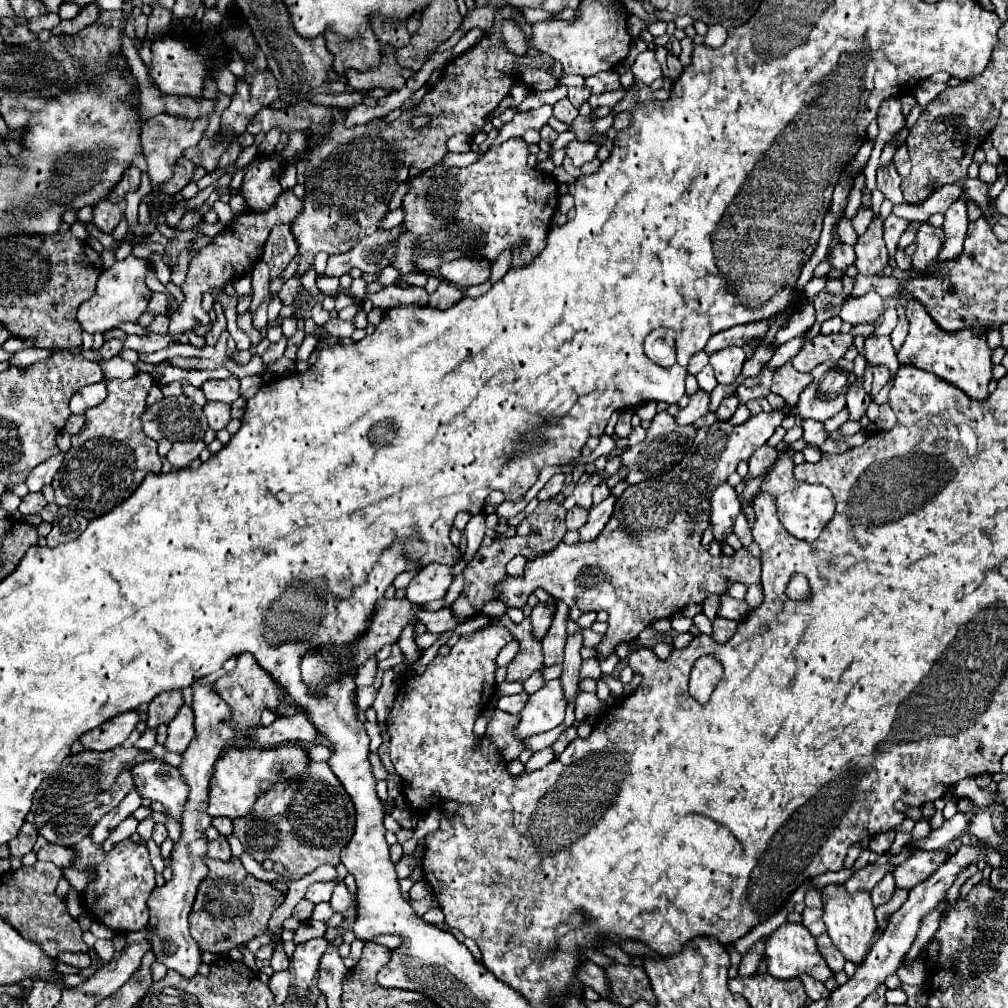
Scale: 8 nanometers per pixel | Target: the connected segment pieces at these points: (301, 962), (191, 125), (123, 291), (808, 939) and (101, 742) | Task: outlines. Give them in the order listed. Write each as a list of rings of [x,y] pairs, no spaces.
[[[315,938],[296,946],[294,954],[292,954],[292,970],[294,970],[294,982],[292,982],[292,990],[294,996],[304,1000],[314,986],[319,968],[319,962],[328,948],[328,941],[324,938]]]
[[[160,114],[160,116],[146,120],[146,124],[142,128],[142,144],[144,144],[144,158],[148,162],[148,176],[152,182],[152,190],[158,190],[160,184],[170,180],[170,176],[174,174],[172,168],[174,168],[176,160],[184,154],[186,148],[192,148],[202,140],[202,132],[206,126],[208,126],[208,118],[202,118],[198,122],[190,122],[180,116]]]
[[[128,256],[122,262],[116,262],[110,270],[104,270],[98,278],[96,284],[96,294],[82,302],[78,308],[78,322],[82,326],[82,330],[94,334],[94,332],[106,332],[122,322],[136,322],[140,318],[140,314],[146,310],[148,300],[152,296],[152,292],[146,286],[146,266],[148,262],[144,258],[136,258],[136,256]]]
[[[786,922],[778,930],[774,930],[766,940],[764,958],[766,958],[768,974],[772,974],[774,978],[780,978],[780,980],[790,980],[790,978],[798,978],[802,974],[808,974],[808,976],[812,976],[812,978],[816,978],[820,982],[826,982],[828,978],[834,976],[832,970],[828,968],[828,964],[824,962],[824,958],[820,956],[814,936],[802,924]]]
[[[124,712],[122,716],[112,718],[108,722],[104,722],[102,726],[82,734],[80,744],[84,746],[84,750],[96,750],[96,752],[112,750],[130,736],[130,732],[136,728],[138,720],[140,718],[136,712]]]

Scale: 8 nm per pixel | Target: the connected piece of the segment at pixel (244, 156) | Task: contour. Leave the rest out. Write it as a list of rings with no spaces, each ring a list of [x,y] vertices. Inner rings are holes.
[[[258,134],[255,136],[255,142],[252,146],[247,148],[242,148],[238,158],[236,160],[236,171],[243,169],[245,166],[250,164],[254,158],[258,155],[258,147],[265,138],[265,134]]]

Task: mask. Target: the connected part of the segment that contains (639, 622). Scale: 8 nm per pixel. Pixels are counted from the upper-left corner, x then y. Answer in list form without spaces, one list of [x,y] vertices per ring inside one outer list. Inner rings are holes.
[[[784,412],[758,414],[750,416],[740,426],[732,426],[728,422],[714,422],[696,430],[690,452],[686,452],[686,456],[670,472],[652,480],[644,480],[640,484],[632,484],[618,498],[610,522],[596,540],[572,546],[560,544],[556,550],[528,562],[526,574],[522,578],[508,576],[498,586],[498,600],[502,600],[510,608],[524,608],[528,596],[536,588],[542,588],[558,602],[564,602],[566,606],[576,606],[582,612],[606,610],[610,614],[608,632],[604,634],[604,640],[596,646],[598,658],[604,658],[614,652],[616,644],[638,638],[638,634],[646,626],[660,618],[672,618],[686,604],[700,604],[710,594],[722,594],[732,582],[742,582],[746,586],[760,582],[760,558],[752,556],[744,548],[738,550],[734,556],[710,556],[708,550],[702,548],[700,538],[710,522],[710,496],[714,488],[718,488],[718,484],[724,484],[728,476],[736,472],[742,460],[748,460],[760,446],[768,442],[768,438],[780,426],[784,416]]]

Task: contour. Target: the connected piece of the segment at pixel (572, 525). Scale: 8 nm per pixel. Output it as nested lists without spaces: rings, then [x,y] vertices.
[[[570,508],[568,510],[568,516],[566,516],[566,526],[568,526],[568,530],[578,530],[578,528],[582,528],[582,524],[586,524],[586,514],[588,514],[588,510],[584,510],[584,508]]]

